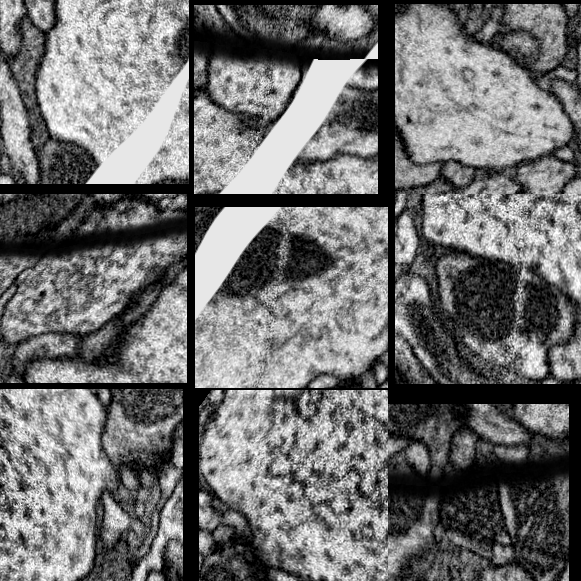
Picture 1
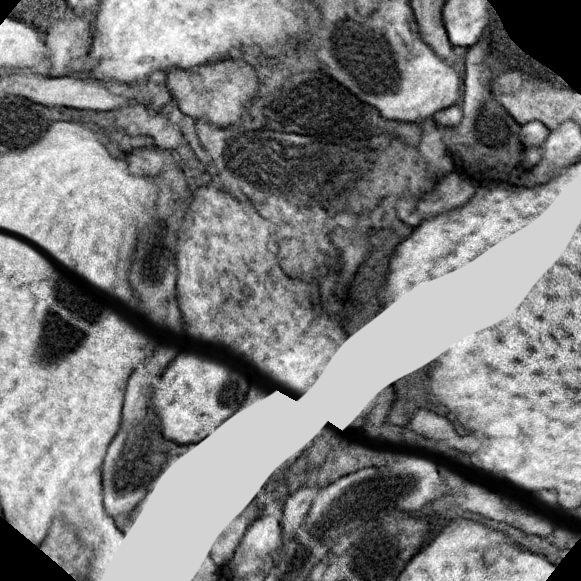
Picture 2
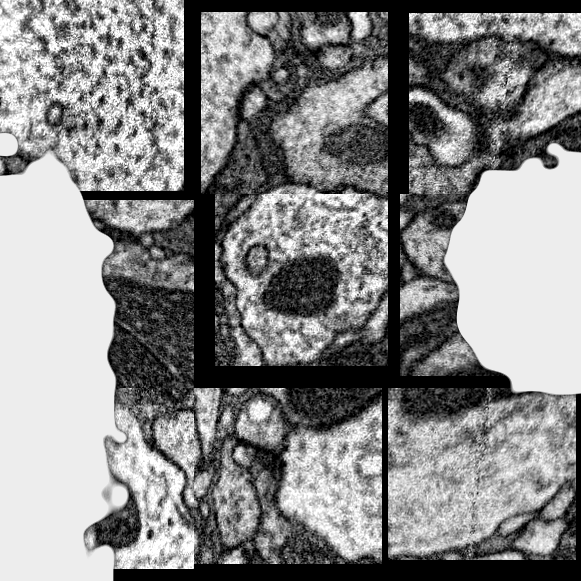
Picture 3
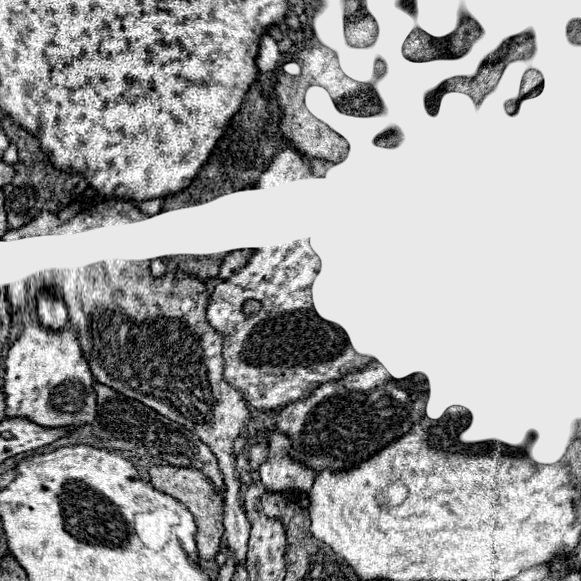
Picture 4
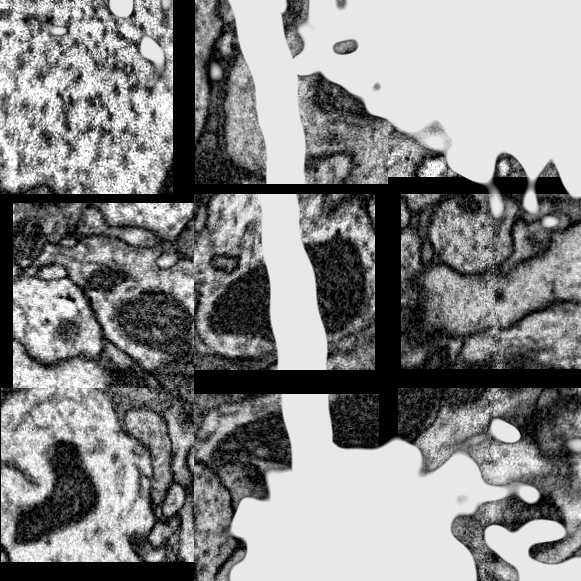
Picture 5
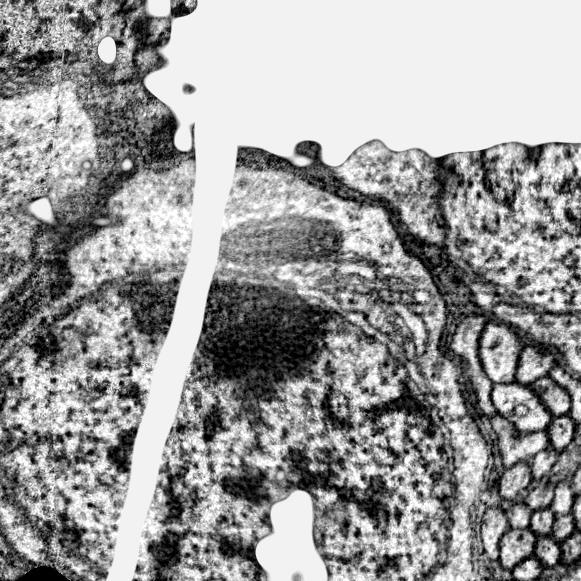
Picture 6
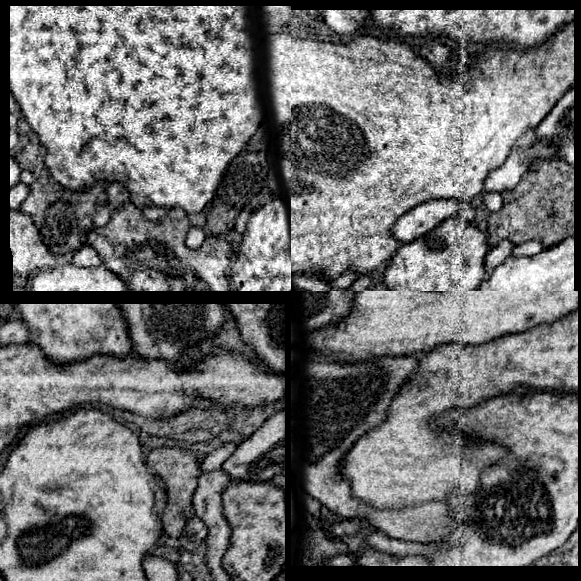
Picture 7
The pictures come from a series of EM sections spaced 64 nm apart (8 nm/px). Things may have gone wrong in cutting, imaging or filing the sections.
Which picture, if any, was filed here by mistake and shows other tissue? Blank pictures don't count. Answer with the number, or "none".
6

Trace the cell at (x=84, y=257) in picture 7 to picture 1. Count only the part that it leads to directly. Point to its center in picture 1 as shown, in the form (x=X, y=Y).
(x=418, y=454)

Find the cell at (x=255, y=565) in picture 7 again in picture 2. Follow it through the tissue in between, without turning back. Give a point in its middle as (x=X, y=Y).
(x=134, y=119)

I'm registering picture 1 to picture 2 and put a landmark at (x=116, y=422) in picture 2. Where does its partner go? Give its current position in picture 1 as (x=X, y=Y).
(x=341, y=160)

